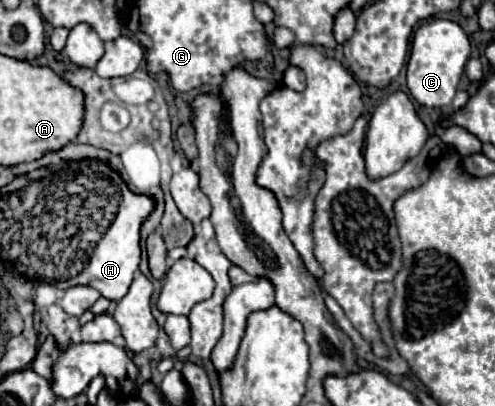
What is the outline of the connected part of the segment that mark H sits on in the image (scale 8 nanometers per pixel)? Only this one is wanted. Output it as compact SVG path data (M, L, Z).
M102 161L102 169L110 169L112 171L110 177L114 177L114 181L118 181L118 187L126 189L126 193L122 193L122 201L120 201L116 219L112 221L112 225L108 227L104 237L98 241L94 255L90 257L90 263L82 271L82 277L78 277L78 281L82 281L82 285L98 289L110 301L120 301L130 289L130 283L134 279L134 271L140 267L140 257L142 257L140 227L154 211L156 201L152 195L138 195L138 193L130 191L126 181L122 179L122 175L116 173L112 167L108 167L108 161Z

